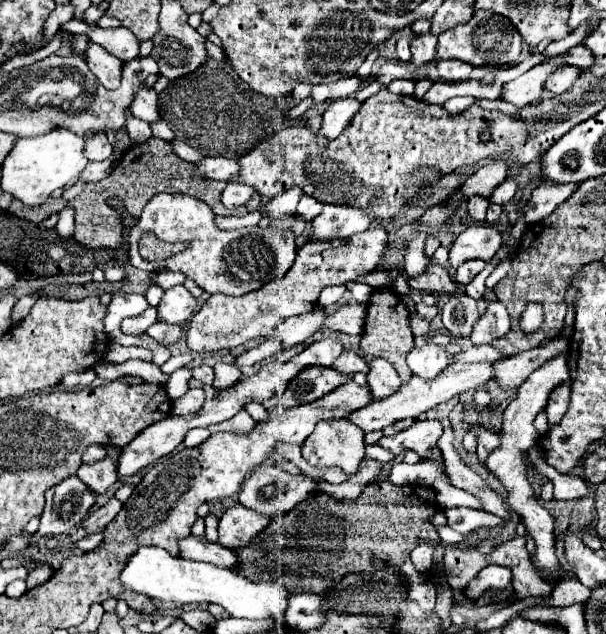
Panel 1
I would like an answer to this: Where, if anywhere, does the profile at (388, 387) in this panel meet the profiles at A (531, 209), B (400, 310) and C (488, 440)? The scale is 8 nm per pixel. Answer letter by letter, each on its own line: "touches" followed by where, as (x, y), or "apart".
A: apart
B: touches (391, 365)
C: apart

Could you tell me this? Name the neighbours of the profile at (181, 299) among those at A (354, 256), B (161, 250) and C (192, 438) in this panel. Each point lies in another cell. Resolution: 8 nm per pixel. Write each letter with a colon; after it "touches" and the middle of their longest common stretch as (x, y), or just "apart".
A: touches (193, 315)
B: apart
C: apart

